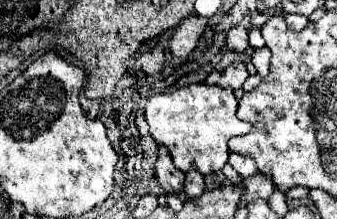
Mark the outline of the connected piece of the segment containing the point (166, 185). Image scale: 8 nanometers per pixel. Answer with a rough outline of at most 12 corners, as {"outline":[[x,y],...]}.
{"outline":[[164,145],[158,147],[156,177],[162,189],[180,193],[184,173],[178,171]]}

